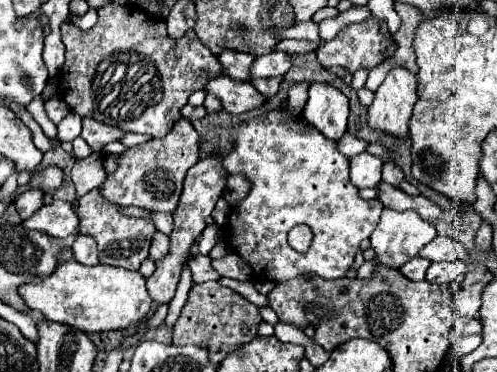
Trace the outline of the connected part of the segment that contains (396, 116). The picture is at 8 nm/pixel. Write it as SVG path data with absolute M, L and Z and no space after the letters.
M395 67L381 83L381 87L375 93L375 101L367 109L367 125L379 133L389 133L399 139L409 139L409 119L415 101L417 101L417 77L403 67Z

